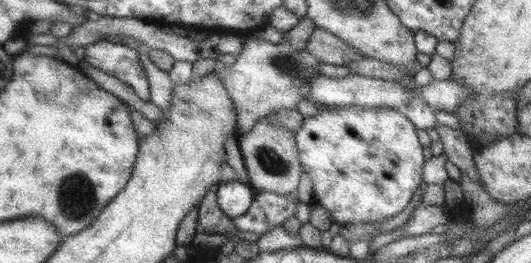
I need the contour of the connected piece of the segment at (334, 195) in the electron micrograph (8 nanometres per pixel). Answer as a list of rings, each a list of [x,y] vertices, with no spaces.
[[[347,107],[317,111],[314,117],[303,120],[303,126],[296,136],[302,169],[311,178],[313,195],[317,203],[329,212],[332,223],[342,226],[346,223],[378,223],[391,219],[407,207],[414,193],[424,184],[424,146],[417,138],[415,125],[399,109]]]

